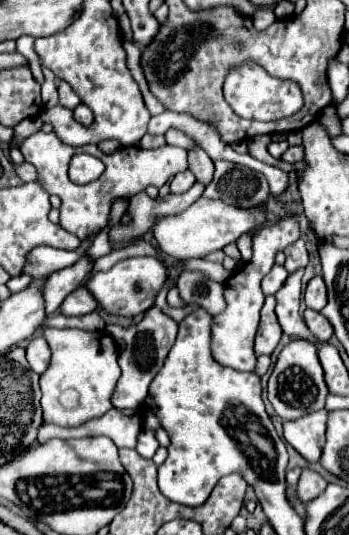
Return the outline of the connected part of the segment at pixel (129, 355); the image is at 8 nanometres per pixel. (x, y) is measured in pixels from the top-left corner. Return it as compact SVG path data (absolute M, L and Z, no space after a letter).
M151 307L151 311L147 311L139 323L133 323L127 329L121 329L119 325L107 325L107 333L113 335L115 339L125 341L125 349L119 353L121 377L119 377L117 387L113 391L111 403L117 409L135 409L145 403L145 397L149 393L149 383L161 371L165 357L175 343L177 323L171 317L167 317L165 313L161 313L159 307Z

